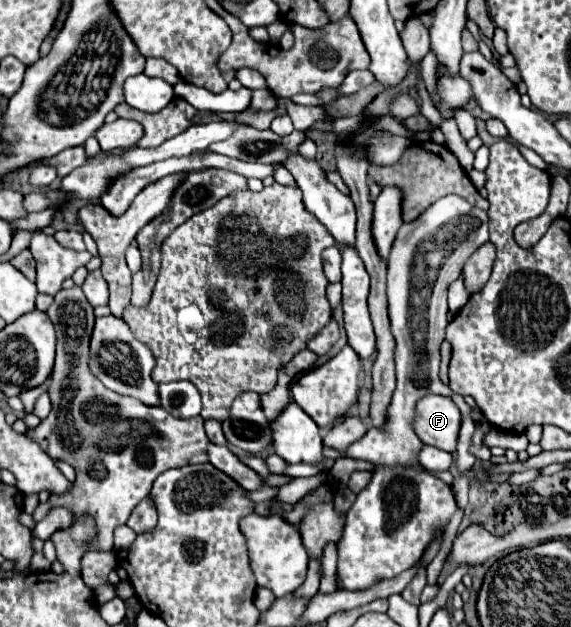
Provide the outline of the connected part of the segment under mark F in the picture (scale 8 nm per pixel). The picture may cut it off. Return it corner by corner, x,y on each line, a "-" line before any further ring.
429,394
417,402
413,430
423,444
445,452
455,452
457,434
461,426
461,412
447,396

